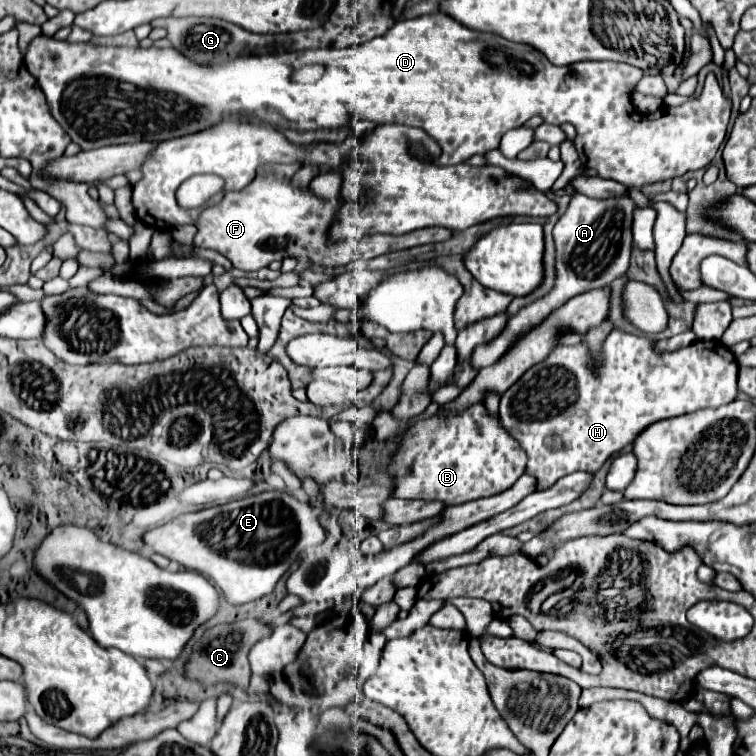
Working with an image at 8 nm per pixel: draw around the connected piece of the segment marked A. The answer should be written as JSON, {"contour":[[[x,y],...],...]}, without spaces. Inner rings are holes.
{"contour":[[[574,194],[568,210],[560,216],[554,226],[554,242],[556,242],[556,286],[554,290],[532,302],[530,306],[522,308],[514,318],[508,320],[506,330],[498,336],[498,340],[482,344],[472,354],[472,366],[478,370],[484,366],[494,364],[516,340],[518,336],[526,334],[532,326],[542,322],[554,308],[562,302],[570,300],[576,294],[586,290],[604,288],[614,278],[622,276],[628,270],[630,250],[632,250],[632,210],[636,208],[634,200],[628,198],[608,198],[608,200],[594,200],[584,194]]]}

